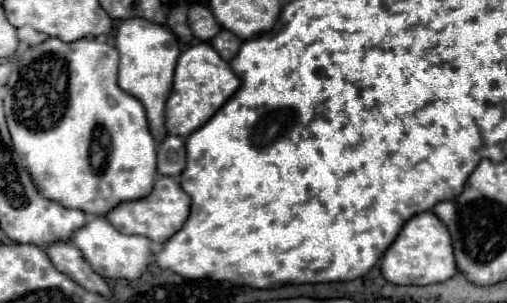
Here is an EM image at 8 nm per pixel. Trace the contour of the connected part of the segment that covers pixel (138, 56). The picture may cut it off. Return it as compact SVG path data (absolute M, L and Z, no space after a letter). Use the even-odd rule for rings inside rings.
M130 18L120 22L116 30L116 48L120 54L120 68L118 68L120 88L142 102L154 138L164 138L166 136L164 104L168 100L168 92L172 90L172 76L176 60L180 56L178 38L166 26L148 22L144 18Z

